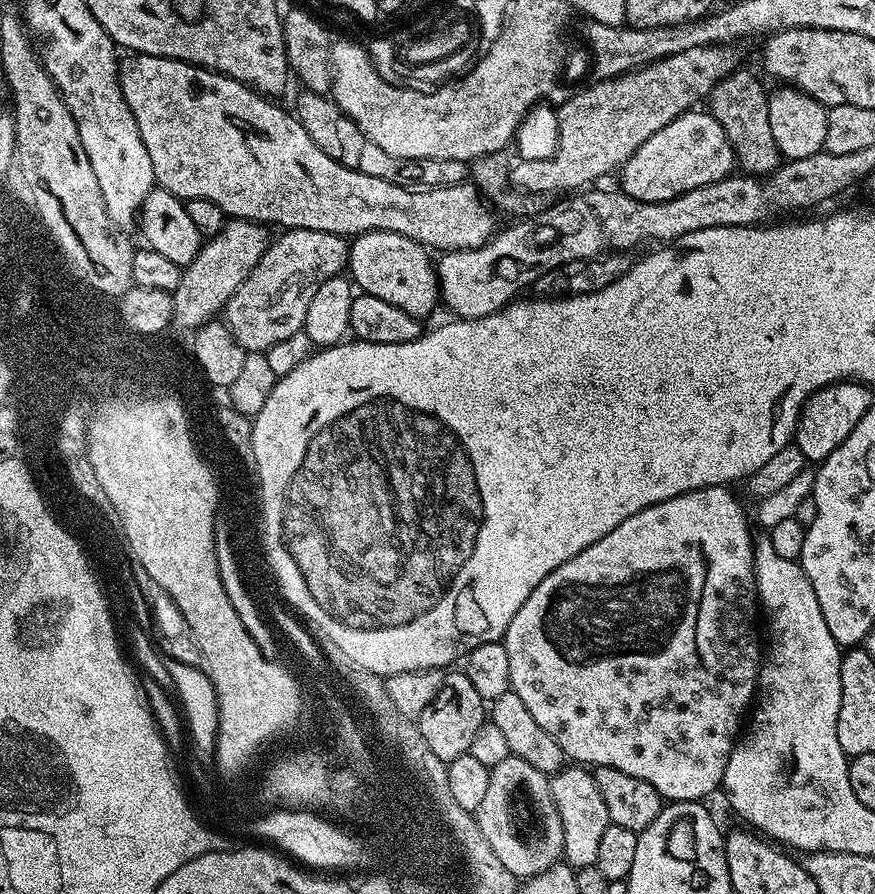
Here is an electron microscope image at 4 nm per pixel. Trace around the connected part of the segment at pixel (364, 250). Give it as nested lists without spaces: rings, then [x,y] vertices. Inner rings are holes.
[[[364,232],[351,241],[348,249],[347,271],[350,279],[363,295],[382,298],[382,302],[390,302],[390,306],[398,306],[398,310],[406,310],[406,314],[417,318],[425,318],[435,310],[440,300],[440,281],[436,279],[436,266],[429,249],[423,244],[414,242],[397,232]]]

